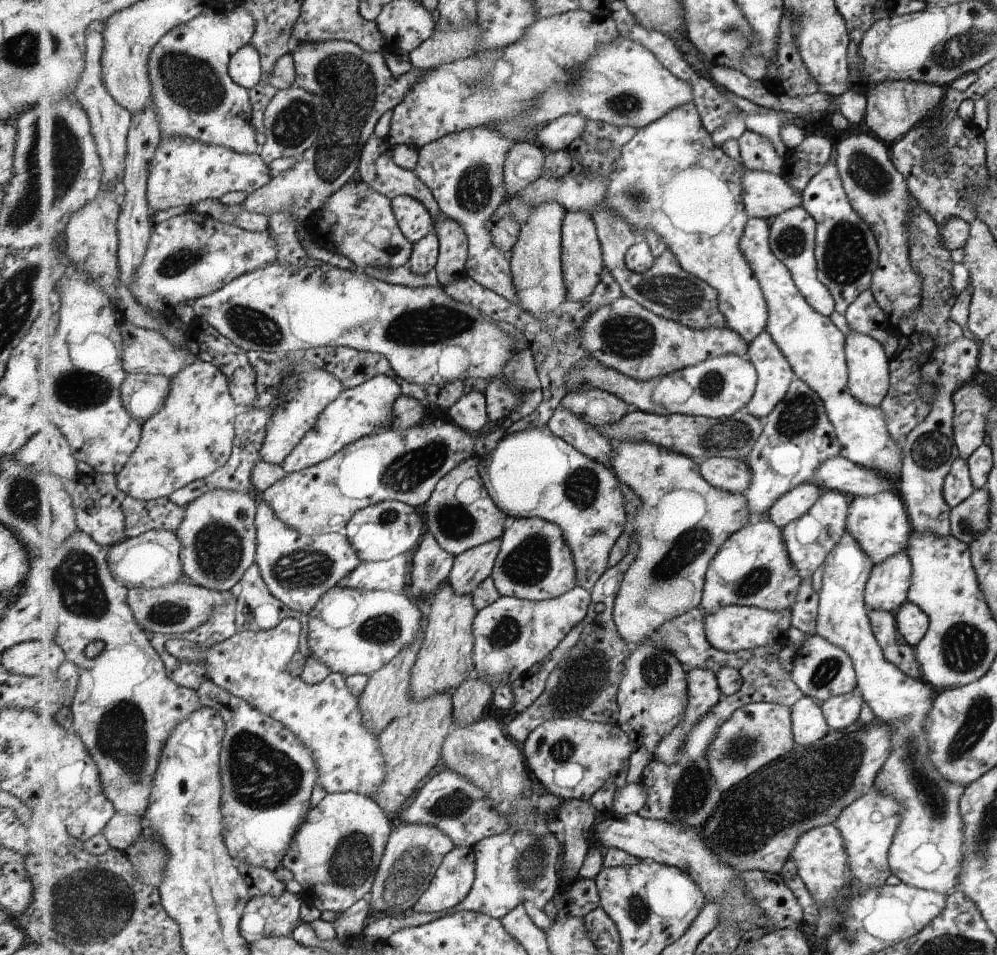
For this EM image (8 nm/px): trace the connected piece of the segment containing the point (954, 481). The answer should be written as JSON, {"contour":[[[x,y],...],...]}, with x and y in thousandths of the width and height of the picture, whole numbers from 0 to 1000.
{"contour":[[[960,479],[952,489],[945,505],[945,519],[952,532],[959,531],[978,513],[974,504],[974,496],[971,494],[969,482]]]}

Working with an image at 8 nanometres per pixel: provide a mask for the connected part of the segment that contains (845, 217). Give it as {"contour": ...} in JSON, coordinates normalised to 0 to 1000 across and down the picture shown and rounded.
{"contour":[[[837,165],[815,185],[804,205],[804,217],[819,231],[820,288],[838,311],[839,326],[848,331],[862,309],[875,302],[876,288],[883,280],[883,255],[875,236],[856,218]]]}

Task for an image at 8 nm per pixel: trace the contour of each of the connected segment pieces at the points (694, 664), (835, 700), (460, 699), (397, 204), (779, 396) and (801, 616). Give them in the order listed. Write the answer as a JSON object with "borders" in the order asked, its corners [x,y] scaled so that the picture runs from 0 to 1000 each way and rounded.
{"borders":[[[[702,636],[696,637],[688,641],[685,645],[680,645],[677,649],[665,653],[661,660],[655,662],[655,666],[665,666],[663,676],[669,679],[671,683],[676,684],[684,693],[689,704],[697,702],[697,699],[713,699],[715,704],[720,705],[727,697],[743,702],[755,689],[755,682],[750,681],[738,683],[737,685],[729,685],[717,679],[714,674],[711,674],[711,669],[708,665],[708,642]]],[[[848,727],[836,729],[824,737],[827,750],[830,753],[832,764],[848,764],[850,760],[862,754],[866,741],[867,729],[865,727]]],[[[446,609],[433,625],[419,626],[418,631],[425,645],[425,666],[406,679],[386,699],[371,707],[368,720],[360,731],[366,758],[369,758],[370,764],[381,771],[382,790],[388,800],[388,813],[384,821],[371,834],[395,861],[404,849],[402,844],[406,842],[406,838],[412,836],[412,829],[427,819],[426,815],[430,813],[430,808],[440,795],[443,796],[446,775],[449,774],[453,761],[464,762],[480,756],[497,724],[496,715],[480,710],[474,691],[474,679],[477,674],[474,651],[481,640],[474,632],[474,623],[458,622],[454,614]]],[[[402,204],[393,208],[393,215],[402,241],[415,257],[435,242],[437,232],[433,223],[421,209]]],[[[767,346],[755,358],[752,359],[750,373],[754,380],[758,382],[760,390],[760,401],[758,404],[758,413],[755,414],[753,421],[747,426],[755,436],[766,439],[769,438],[781,422],[790,413],[791,406],[798,396],[798,390],[795,387],[794,381],[791,381],[790,374],[779,362],[778,356]]],[[[814,605],[804,607],[802,623],[794,637],[794,655],[807,665],[817,665],[821,649],[822,618],[815,616]]]]}

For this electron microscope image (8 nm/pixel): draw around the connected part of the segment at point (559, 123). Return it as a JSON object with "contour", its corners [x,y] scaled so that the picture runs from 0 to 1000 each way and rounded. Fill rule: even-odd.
{"contour":[[[579,119],[579,121],[564,121],[549,129],[541,135],[539,153],[551,157],[552,160],[570,156],[587,138],[591,125]]]}

